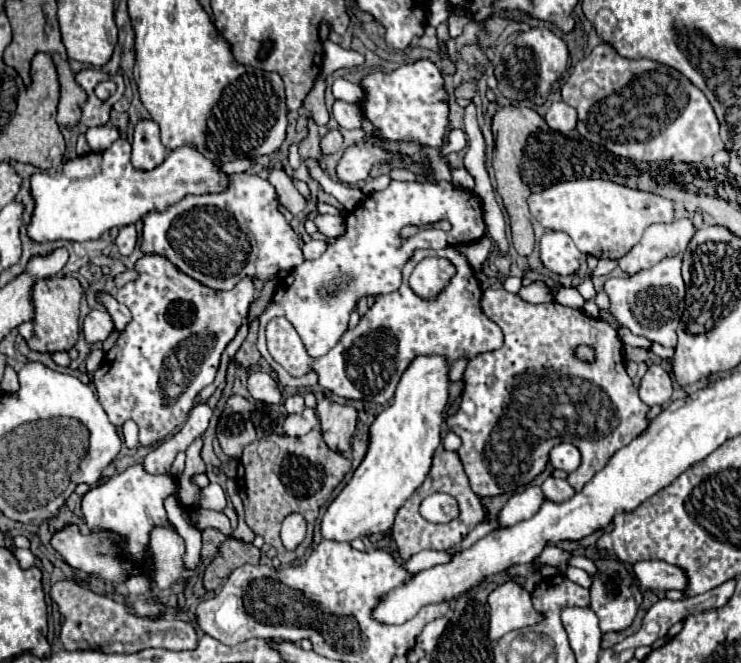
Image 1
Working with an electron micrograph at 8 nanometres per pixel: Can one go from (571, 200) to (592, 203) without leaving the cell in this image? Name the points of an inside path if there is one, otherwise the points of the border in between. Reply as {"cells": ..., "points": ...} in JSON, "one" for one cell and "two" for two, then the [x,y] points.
{"cells":"one","points":[[581,204]]}

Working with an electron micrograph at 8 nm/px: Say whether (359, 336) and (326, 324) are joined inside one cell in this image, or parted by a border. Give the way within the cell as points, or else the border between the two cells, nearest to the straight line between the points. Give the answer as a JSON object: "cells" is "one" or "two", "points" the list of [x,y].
{"cells":"two","points":[[287,319],[299,333],[302,345],[305,345],[306,353],[309,353],[311,356],[328,354],[329,350],[337,345],[341,336],[348,330]]}

